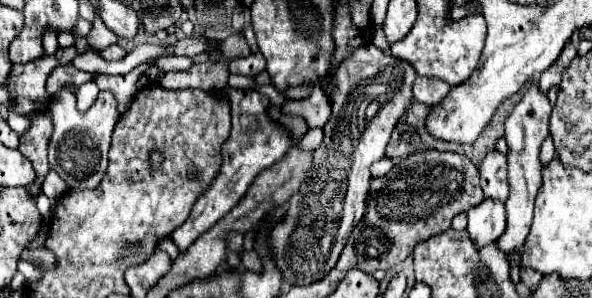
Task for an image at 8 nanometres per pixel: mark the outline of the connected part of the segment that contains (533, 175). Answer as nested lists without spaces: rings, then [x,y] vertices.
[[[533,83],[527,93],[523,95],[523,99],[515,105],[513,113],[507,117],[505,121],[505,141],[507,141],[507,161],[509,161],[509,185],[511,185],[511,193],[505,201],[507,207],[507,229],[505,233],[497,239],[497,245],[501,251],[511,253],[517,247],[521,247],[527,239],[527,231],[531,227],[531,219],[533,219],[533,199],[539,191],[541,185],[541,161],[539,161],[539,151],[541,151],[541,143],[547,139],[549,131],[547,131],[547,123],[549,123],[549,115],[551,115],[551,103],[547,99],[547,95],[539,89],[537,83]]]

